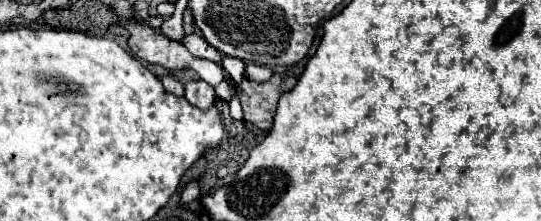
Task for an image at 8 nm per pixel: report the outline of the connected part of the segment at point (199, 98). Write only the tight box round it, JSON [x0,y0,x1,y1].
[183,80,215,108]

